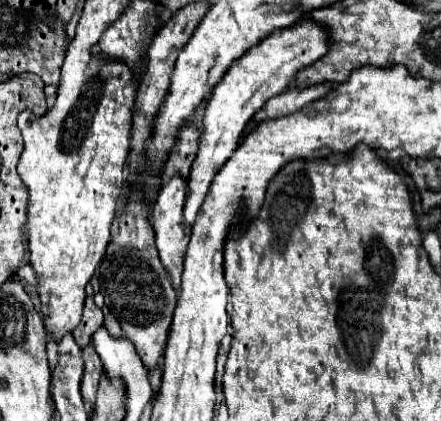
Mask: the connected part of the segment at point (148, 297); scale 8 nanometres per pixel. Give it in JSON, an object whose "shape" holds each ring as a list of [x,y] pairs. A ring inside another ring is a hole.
{"shape":[[[136,193],[130,195],[130,199],[132,201],[120,215],[118,235],[112,237],[106,257],[100,263],[100,291],[106,297],[106,307],[118,317],[124,335],[134,343],[144,365],[154,369],[164,357],[164,345],[178,301],[170,283],[170,275],[158,257],[154,231],[146,219],[148,213],[140,207]]]}

